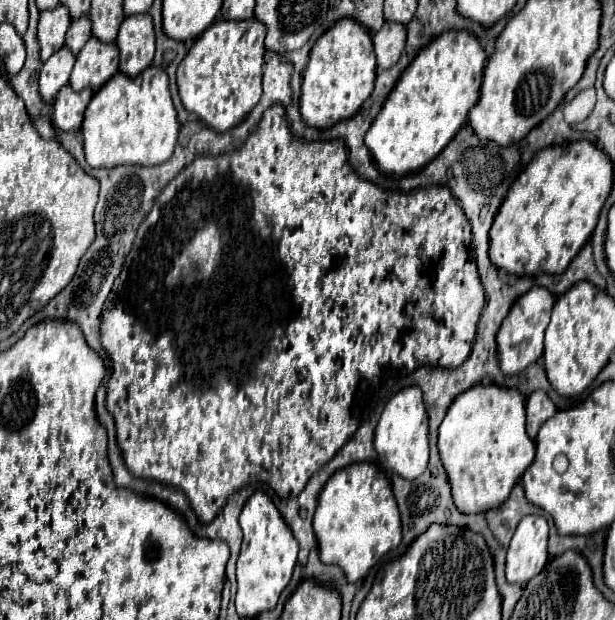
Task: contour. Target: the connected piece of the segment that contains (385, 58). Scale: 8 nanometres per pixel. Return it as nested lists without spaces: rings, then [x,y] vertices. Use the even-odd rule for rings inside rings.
[[[384,22],[382,30],[374,34],[374,50],[380,68],[390,68],[398,62],[406,46],[406,26],[398,22]]]

